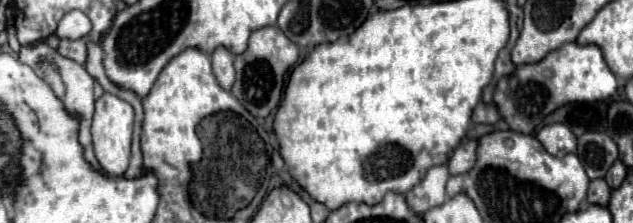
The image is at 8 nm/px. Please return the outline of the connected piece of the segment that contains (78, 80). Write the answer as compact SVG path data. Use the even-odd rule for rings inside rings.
M46 42L44 44L26 44L26 46L22 46L20 48L20 62L28 64L36 72L36 76L40 76L42 80L46 80L52 86L52 90L64 102L68 112L80 116L80 144L86 148L88 162L94 168L100 170L100 166L98 166L98 162L94 158L92 140L90 140L90 124L92 124L92 114L94 114L94 92L92 92L94 80L92 80L92 76L86 72L86 68L82 64L76 64L74 60L60 56L58 50L50 48Z

